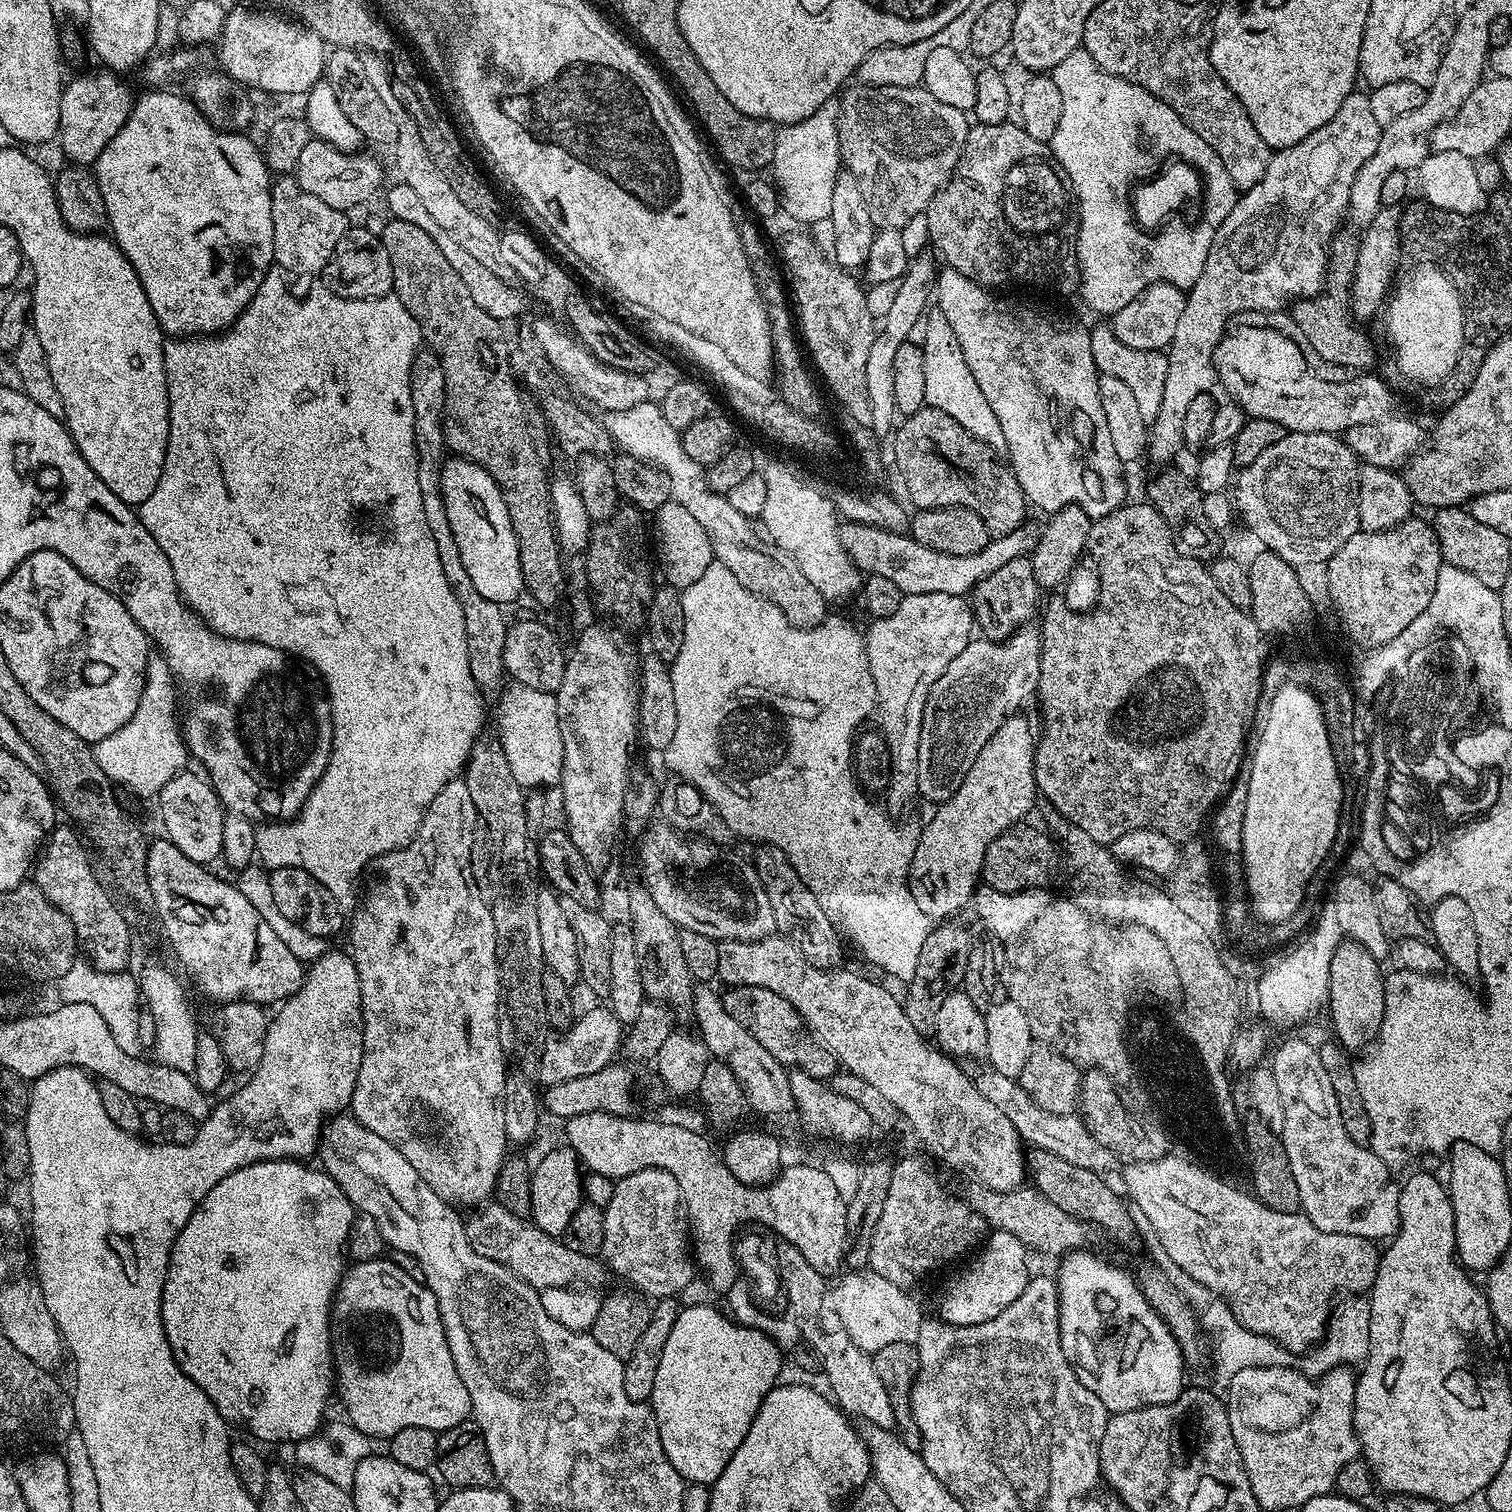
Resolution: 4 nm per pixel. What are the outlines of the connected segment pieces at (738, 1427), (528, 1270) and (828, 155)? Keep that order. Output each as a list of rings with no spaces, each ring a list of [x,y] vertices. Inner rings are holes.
[[[708,1304],[681,1307],[670,1330],[670,1338],[666,1338],[662,1359],[658,1362],[658,1375],[654,1378],[650,1407],[658,1422],[662,1450],[666,1450],[670,1466],[674,1466],[688,1484],[715,1484],[730,1458],[734,1458],[734,1450],[742,1446],[742,1438],[746,1438],[750,1422],[754,1422],[766,1394],[778,1383],[780,1345],[765,1332],[737,1324],[731,1315],[721,1312]]]
[[[488,1202],[469,1212],[472,1213],[466,1216],[464,1229],[466,1238],[470,1238],[470,1246],[474,1246],[482,1258],[490,1258],[490,1262],[506,1266],[506,1270],[534,1289],[570,1288],[581,1282],[592,1282],[588,1280],[596,1280],[600,1276],[600,1268],[593,1257],[584,1256],[579,1250],[570,1250],[563,1239],[547,1236],[536,1228],[531,1219],[514,1215],[501,1204]]]
[[[829,102],[824,107],[814,110],[810,118],[797,124],[785,124],[776,128],[776,141],[774,142],[774,158],[770,165],[773,172],[774,183],[782,197],[782,208],[792,220],[797,220],[797,225],[811,226],[812,224],[831,217],[834,195],[834,178],[842,171],[840,159],[840,130],[838,127],[838,108],[835,103]]]

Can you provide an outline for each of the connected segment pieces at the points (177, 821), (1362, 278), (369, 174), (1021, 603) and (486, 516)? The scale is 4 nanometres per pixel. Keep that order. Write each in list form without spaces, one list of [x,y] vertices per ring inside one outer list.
[[[192,770],[180,772],[158,794],[160,820],[164,823],[163,835],[172,841],[186,858],[205,866],[211,860],[220,860],[224,850],[224,818],[226,809],[218,794],[203,775],[195,776]]]
[[[1381,207],[1380,213],[1368,223],[1368,227],[1359,233],[1360,246],[1358,248],[1358,262],[1354,262],[1354,278],[1352,279],[1353,317],[1372,316],[1376,311],[1385,307],[1390,296],[1390,289],[1397,279],[1396,267],[1401,267],[1401,237],[1400,222],[1401,209],[1399,207]]]
[[[309,139],[306,150],[298,157],[298,166],[294,173],[297,182],[314,198],[322,198],[326,206],[334,206],[341,210],[356,208],[364,204],[380,188],[384,180],[384,172],[380,164],[372,156],[360,156],[356,152],[343,152],[330,146],[324,140]]]
[[[1028,556],[1014,558],[1014,562],[1006,562],[999,570],[994,570],[990,578],[978,582],[970,593],[970,603],[974,624],[980,628],[985,637],[990,640],[1007,641],[1019,628],[1031,625],[1032,615],[1036,612],[1036,603],[1042,596],[1042,590],[1034,582],[1032,561]]]
[[[472,460],[449,464],[444,473],[445,500],[448,502],[448,513],[451,516],[450,530],[454,530],[454,542],[458,542],[458,555],[462,558],[462,566],[466,566],[466,574],[470,574],[470,582],[474,582],[474,590],[482,594],[482,598],[490,598],[490,602],[501,606],[509,606],[525,591],[522,578],[522,562],[518,558],[518,538],[514,534],[514,526],[510,526],[510,510],[502,498],[502,490],[494,482],[494,478],[485,468]]]

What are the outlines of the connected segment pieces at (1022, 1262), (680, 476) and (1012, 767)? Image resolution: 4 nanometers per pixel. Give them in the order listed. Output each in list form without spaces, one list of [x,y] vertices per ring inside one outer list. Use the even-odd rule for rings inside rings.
[[[993,1231],[975,1256],[976,1261],[961,1274],[956,1289],[946,1293],[940,1300],[939,1315],[953,1324],[977,1324],[994,1319],[1002,1314],[1002,1310],[1006,1310],[1006,1306],[1010,1306],[1010,1302],[1014,1302],[1014,1298],[1022,1294],[1022,1290],[1026,1290],[1030,1279],[1029,1249],[1021,1240],[1014,1238],[1014,1234]]]
[[[651,399],[638,402],[638,406],[630,406],[630,410],[618,410],[607,413],[602,420],[604,429],[612,435],[612,443],[621,453],[637,457],[652,464],[666,474],[670,482],[672,499],[694,514],[695,520],[706,530],[710,538],[715,559],[746,590],[756,593],[763,600],[769,600],[790,622],[799,628],[817,628],[829,615],[829,602],[802,574],[801,567],[794,556],[769,542],[761,533],[752,529],[753,521],[747,516],[738,514],[734,506],[730,506],[727,495],[713,492],[708,487],[705,465],[694,462],[690,454],[686,454],[681,433],[670,422],[666,422],[666,414],[662,414],[659,403]]]
[[[1024,714],[1009,716],[1002,726],[998,726],[990,742],[982,746],[982,754],[974,758],[974,766],[970,766],[970,774],[962,778],[962,786],[958,786],[958,790],[954,790],[954,794],[943,804],[935,805],[936,813],[929,818],[928,825],[919,829],[918,846],[908,867],[908,889],[914,902],[918,902],[918,910],[931,916],[933,921],[943,922],[955,917],[955,912],[971,905],[972,896],[982,880],[984,859],[990,842],[997,840],[1009,828],[1017,827],[1023,821],[1020,819],[1031,810],[1032,803],[1038,800],[1034,778],[1037,739],[1037,729],[1032,729],[1031,722]]]

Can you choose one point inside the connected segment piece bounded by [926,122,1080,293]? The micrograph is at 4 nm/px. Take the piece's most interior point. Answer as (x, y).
(964, 225)

